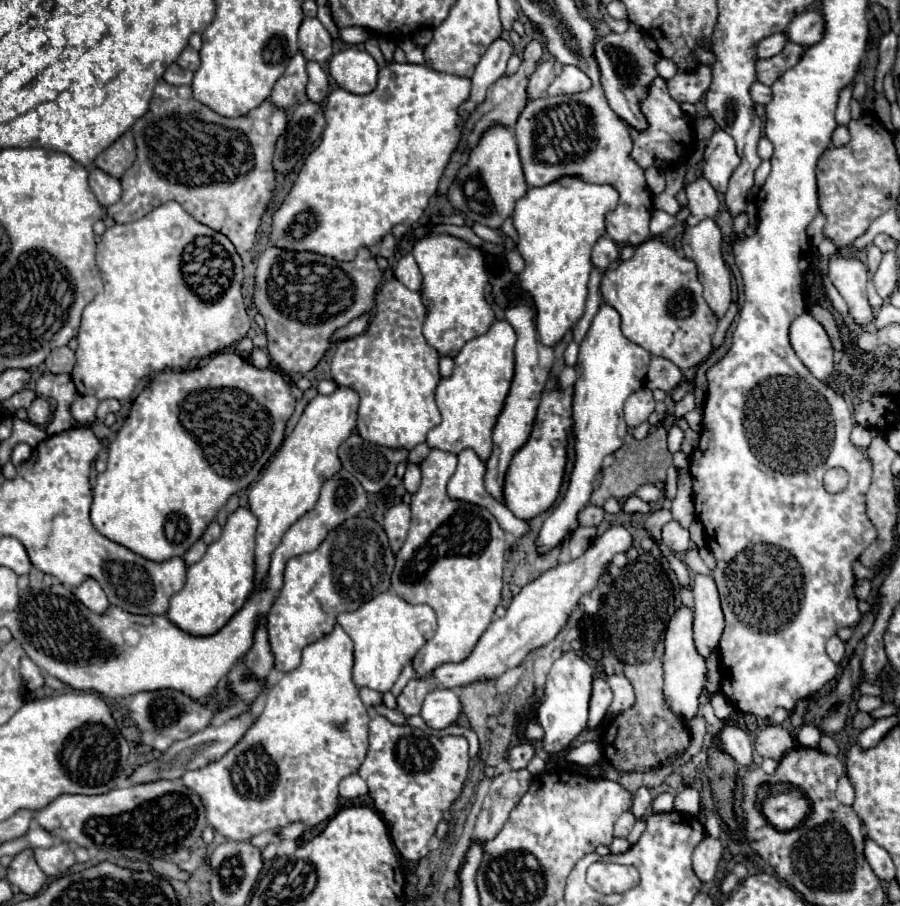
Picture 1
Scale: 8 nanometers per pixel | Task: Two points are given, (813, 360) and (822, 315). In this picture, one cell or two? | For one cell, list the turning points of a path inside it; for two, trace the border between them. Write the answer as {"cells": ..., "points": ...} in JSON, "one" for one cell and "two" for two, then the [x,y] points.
{"cells":"two","points":[[808,310],[826,330],[826,334],[828,334],[832,348],[835,351]]}

